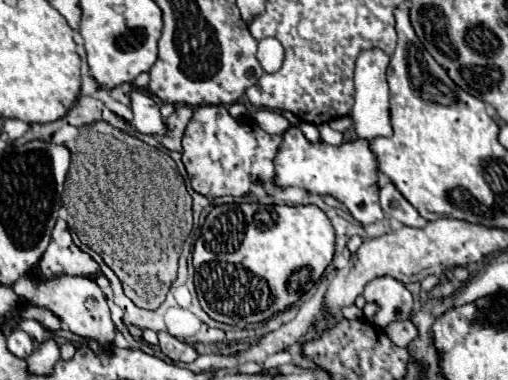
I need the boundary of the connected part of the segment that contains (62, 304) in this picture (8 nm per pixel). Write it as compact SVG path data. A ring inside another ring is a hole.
M25 274L19 278L19 296L21 296L21 300L27 300L35 306L49 308L55 316L59 316L63 320L63 324L73 334L83 336L87 340L97 340L105 348L115 346L117 328L111 320L111 312L109 312L105 294L93 280L81 278L81 276L59 276L55 280L37 280L37 278Z

